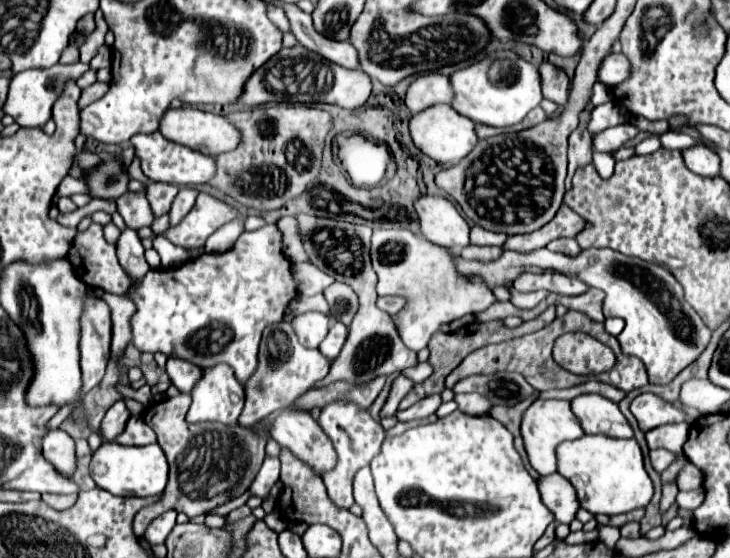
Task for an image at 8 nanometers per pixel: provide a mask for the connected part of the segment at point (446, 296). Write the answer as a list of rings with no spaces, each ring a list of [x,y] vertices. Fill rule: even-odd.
[[[376,230],[372,234],[370,250],[374,272],[378,274],[378,294],[402,294],[406,296],[406,308],[394,316],[396,328],[402,342],[410,350],[422,350],[428,346],[430,338],[440,332],[442,324],[464,314],[478,314],[496,302],[492,290],[480,278],[464,278],[454,270],[450,252],[416,236],[410,230]]]

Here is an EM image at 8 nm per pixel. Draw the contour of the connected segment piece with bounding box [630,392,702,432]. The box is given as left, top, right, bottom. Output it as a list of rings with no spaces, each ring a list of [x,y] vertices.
[[[650,392],[636,396],[630,410],[636,416],[642,432],[648,432],[648,430],[662,426],[662,424],[686,422],[686,418],[690,418],[694,422],[696,418],[702,416],[700,412],[696,412],[696,408],[686,408],[686,406],[676,408],[674,404],[662,400],[656,394],[650,394]]]

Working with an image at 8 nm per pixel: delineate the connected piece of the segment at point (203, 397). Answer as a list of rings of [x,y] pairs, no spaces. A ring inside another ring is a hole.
[[[218,364],[202,374],[202,380],[192,390],[192,406],[186,420],[238,424],[244,408],[244,388],[240,388],[232,368]]]

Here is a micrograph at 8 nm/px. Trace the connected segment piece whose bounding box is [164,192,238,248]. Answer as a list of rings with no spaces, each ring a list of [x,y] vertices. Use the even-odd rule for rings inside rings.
[[[200,192],[194,208],[182,218],[180,224],[170,226],[164,236],[182,248],[202,248],[206,238],[222,224],[234,220],[238,210],[224,200],[218,200],[206,192]]]

